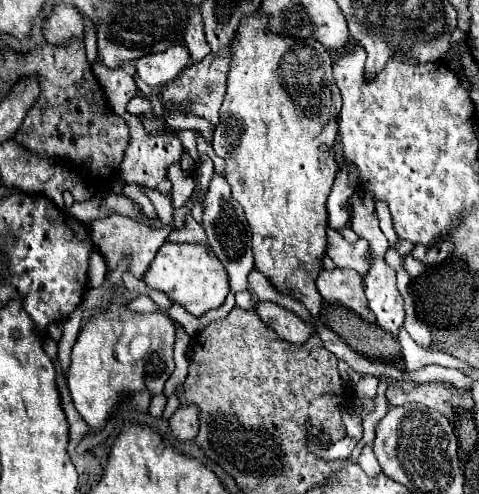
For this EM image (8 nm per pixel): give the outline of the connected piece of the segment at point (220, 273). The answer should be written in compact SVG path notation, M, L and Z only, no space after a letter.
M164 243L142 281L150 289L166 293L172 305L184 307L194 317L218 309L230 291L226 269L218 257L200 243Z

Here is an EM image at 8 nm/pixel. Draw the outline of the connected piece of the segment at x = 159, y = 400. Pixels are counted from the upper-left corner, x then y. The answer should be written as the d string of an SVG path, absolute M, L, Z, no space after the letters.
M160 393L160 395L154 395L154 397L152 397L152 403L150 403L150 409L148 409L150 417L158 419L158 417L162 415L162 411L164 411L164 405L166 405L166 397L164 397L162 393Z

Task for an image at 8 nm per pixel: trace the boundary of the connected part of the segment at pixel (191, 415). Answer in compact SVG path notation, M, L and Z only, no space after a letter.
M194 405L180 407L170 419L170 431L178 441L192 441L198 433L198 409Z

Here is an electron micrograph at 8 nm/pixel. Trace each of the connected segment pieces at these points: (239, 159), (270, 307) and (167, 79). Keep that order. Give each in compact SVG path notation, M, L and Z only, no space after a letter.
M256 9L254 13L246 13L240 21L240 27L236 31L236 37L232 41L232 57L230 57L230 69L226 73L228 77L228 89L224 95L224 103L220 107L220 125L214 129L214 139L212 139L212 147L216 151L218 157L222 157L226 161L226 181L232 187L232 197L244 207L248 225L252 229L252 249L254 249L254 267L264 273L268 277L268 281L286 293L294 291L294 299L302 301L310 315L314 319L320 319L320 295L316 291L314 279L318 275L320 267L320 257L324 255L324 247L326 247L326 225L328 225L328 213L326 213L326 199L328 193L332 189L338 165L334 161L334 141L336 141L336 133L338 133L338 113L342 109L342 99L340 99L340 91L334 85L334 77L332 77L332 59L330 53L312 37L308 39L298 39L298 37L284 37L284 35L276 35L270 31L270 21L266 13L260 13L260 9Z
M256 301L254 311L260 317L260 321L264 321L284 341L302 345L302 341L306 341L314 333L314 329L306 325L302 319L298 319L292 311L272 301Z
M172 45L162 53L146 55L136 61L138 77L148 85L172 83L182 69L190 65L190 53L184 45Z

